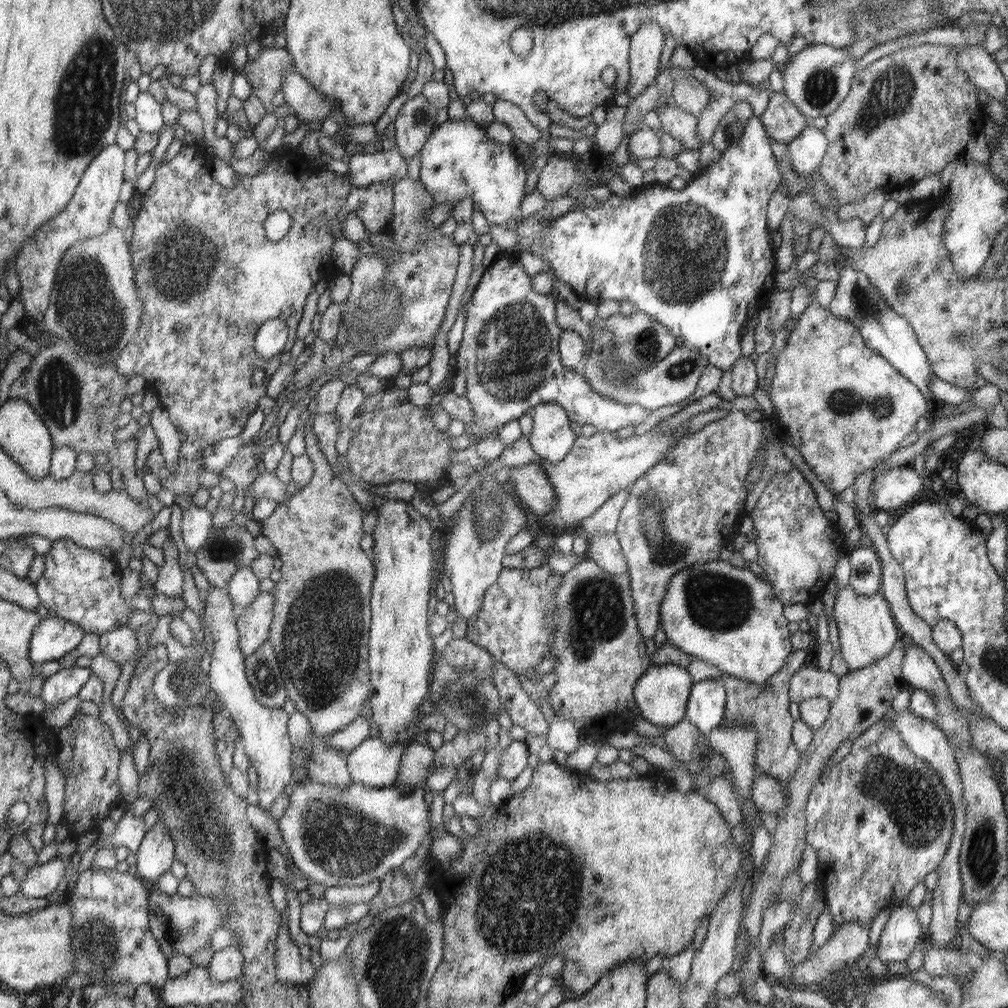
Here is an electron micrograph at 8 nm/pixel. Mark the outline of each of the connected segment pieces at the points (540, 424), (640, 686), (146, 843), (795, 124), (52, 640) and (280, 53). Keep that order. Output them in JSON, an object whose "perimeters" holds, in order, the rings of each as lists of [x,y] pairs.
{"perimeters":[[[[545,403],[530,409],[528,415],[532,416],[533,419],[532,432],[527,437],[528,442],[532,445],[532,449],[544,461],[550,461],[550,463],[562,461],[568,452],[570,452],[577,437],[570,427],[571,421],[566,410],[558,404]]],[[[653,664],[652,668],[639,678],[636,685],[636,704],[640,707],[642,716],[648,722],[652,722],[656,726],[671,727],[678,725],[686,716],[688,698],[691,696],[694,684],[695,682],[687,668],[671,664]]],[[[160,822],[152,826],[145,832],[135,857],[137,874],[144,881],[154,884],[162,874],[169,872],[175,860],[175,845],[169,836],[169,829]]],[[[784,91],[772,92],[768,108],[759,116],[767,127],[768,137],[786,146],[796,140],[809,122]]],[[[48,615],[35,629],[31,638],[32,662],[58,661],[77,648],[86,632],[79,626],[54,615]]],[[[286,48],[262,49],[254,59],[248,59],[242,72],[253,86],[254,94],[266,104],[276,92],[282,91],[284,73],[294,69],[292,56]]]]}

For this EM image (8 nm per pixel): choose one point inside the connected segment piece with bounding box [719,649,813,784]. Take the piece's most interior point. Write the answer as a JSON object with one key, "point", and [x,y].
{"point":[764,707]}

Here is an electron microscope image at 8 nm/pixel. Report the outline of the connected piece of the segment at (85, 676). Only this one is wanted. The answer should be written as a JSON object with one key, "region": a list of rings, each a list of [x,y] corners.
{"region":[[[90,667],[62,668],[44,681],[40,698],[46,707],[53,707],[66,702],[79,694],[82,686],[90,679]]]}

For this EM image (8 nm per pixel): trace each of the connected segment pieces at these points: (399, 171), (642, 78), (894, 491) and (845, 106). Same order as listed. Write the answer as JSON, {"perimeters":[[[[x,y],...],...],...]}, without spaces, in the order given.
{"perimeters":[[[[397,148],[385,152],[383,149],[373,154],[354,154],[348,162],[347,178],[354,186],[370,186],[374,183],[403,179],[408,170],[408,162]]],[[[656,22],[642,24],[638,32],[632,34],[632,81],[625,90],[631,99],[640,96],[652,82],[655,82],[661,71],[658,66],[665,38],[662,28]]],[[[883,461],[878,462],[877,466],[871,470],[873,476],[872,484],[875,484],[874,504],[876,511],[888,511],[892,508],[900,508],[906,502],[910,502],[924,489],[922,476],[911,465],[902,465],[886,470],[882,465]]],[[[921,44],[917,46],[905,45],[897,49],[889,55],[882,56],[874,60],[863,70],[858,70],[852,81],[850,92],[846,98],[842,100],[840,106],[834,112],[826,116],[826,126],[824,127],[824,135],[827,136],[829,145],[819,166],[822,179],[832,187],[832,199],[838,201],[838,206],[846,205],[864,197],[864,194],[872,189],[894,188],[897,186],[912,186],[928,174],[939,174],[942,169],[948,165],[948,162],[958,158],[964,154],[966,145],[970,137],[976,132],[976,120],[982,116],[980,109],[982,104],[978,101],[979,88],[970,82],[968,74],[958,66],[956,62],[956,51],[958,47],[950,46],[932,46],[929,44]]]]}

